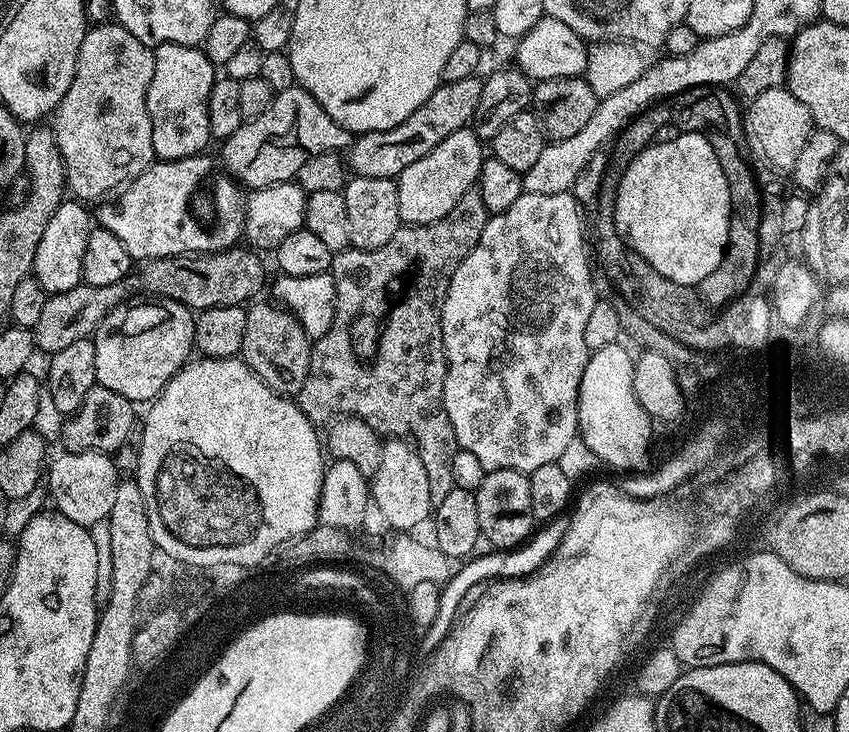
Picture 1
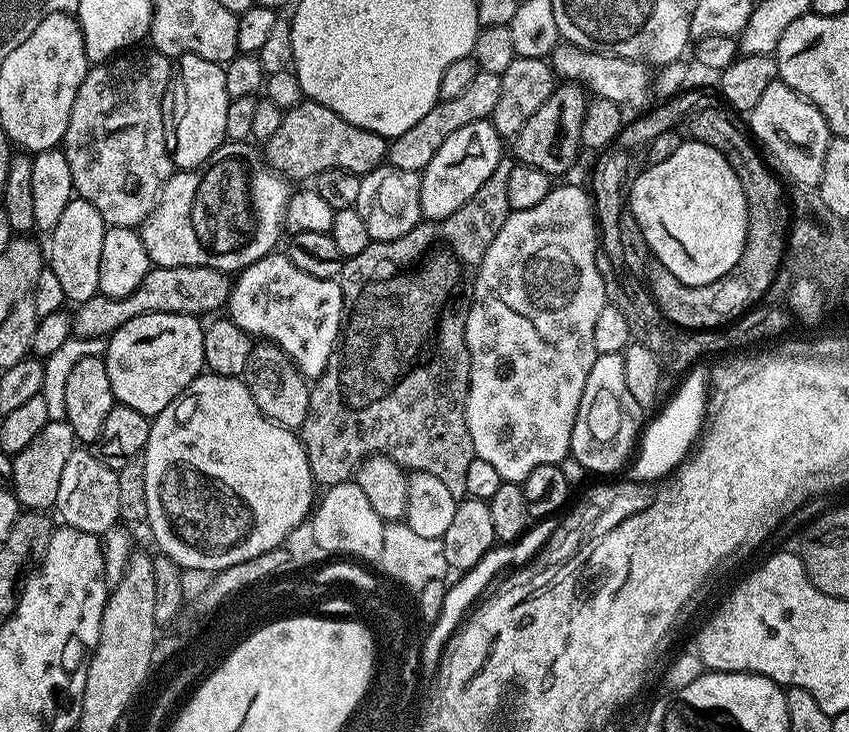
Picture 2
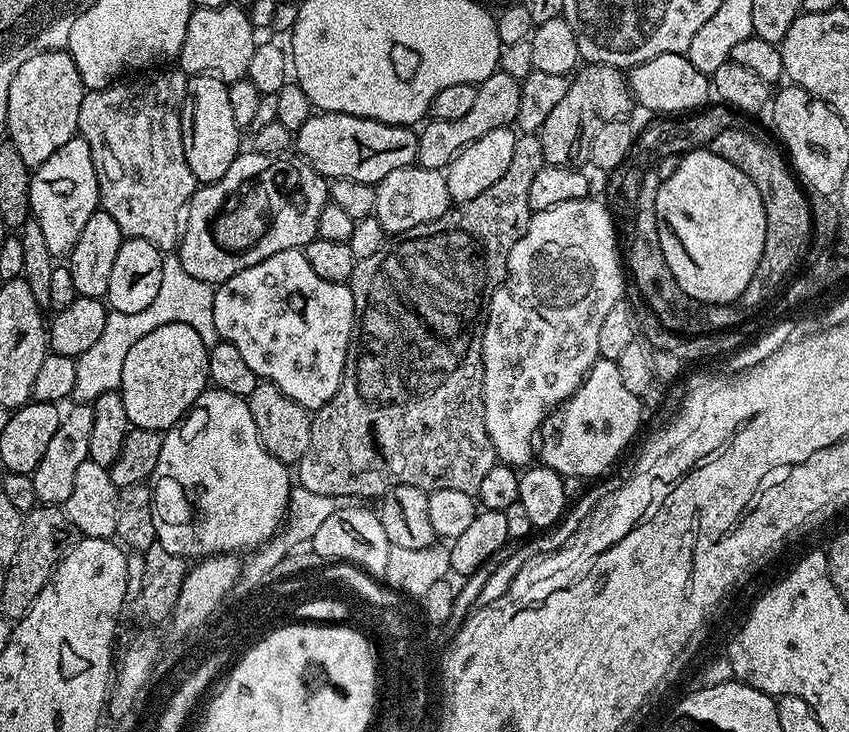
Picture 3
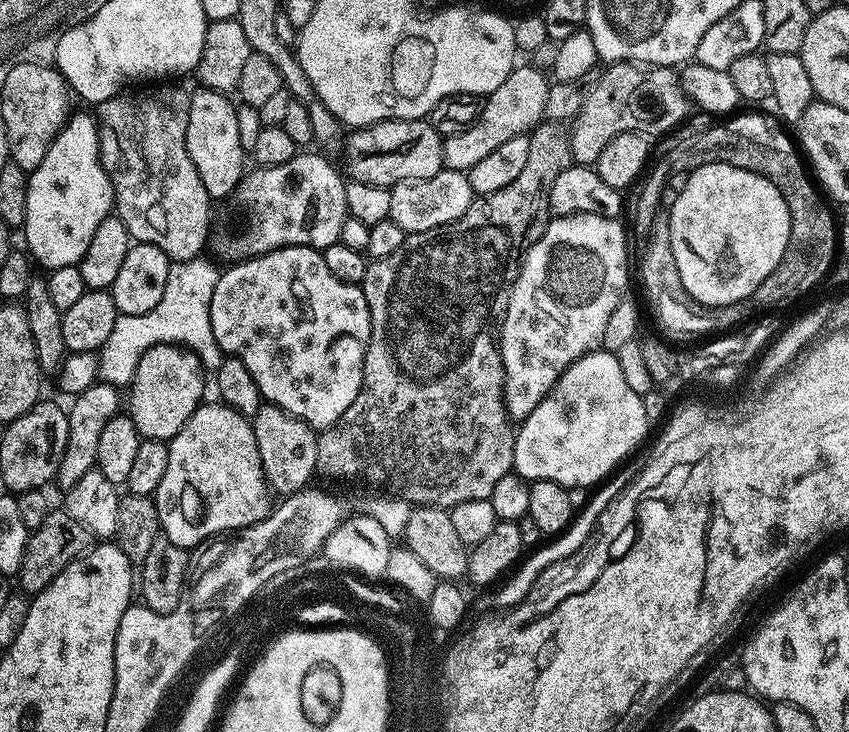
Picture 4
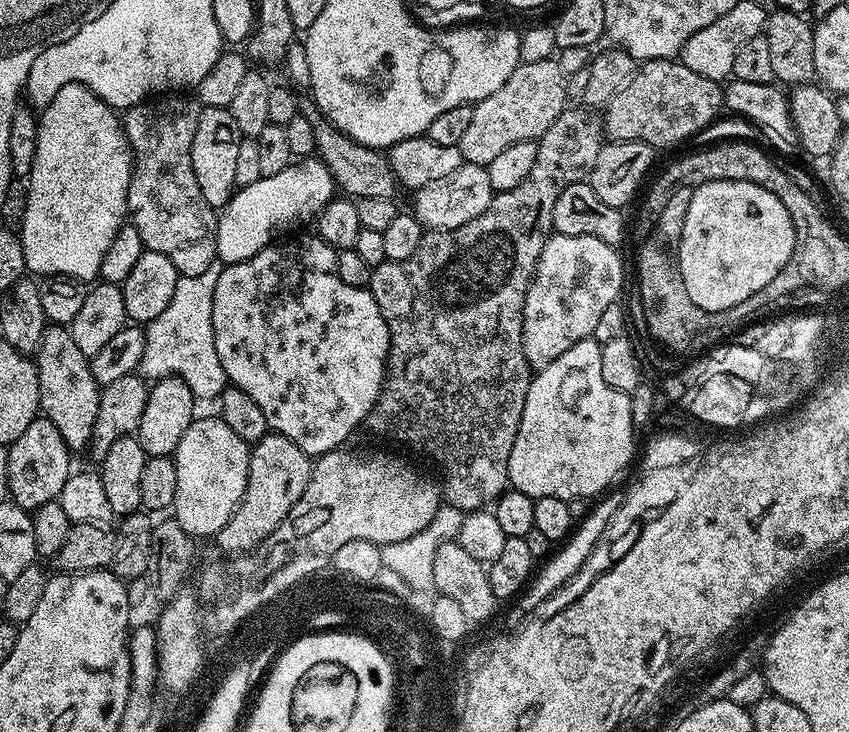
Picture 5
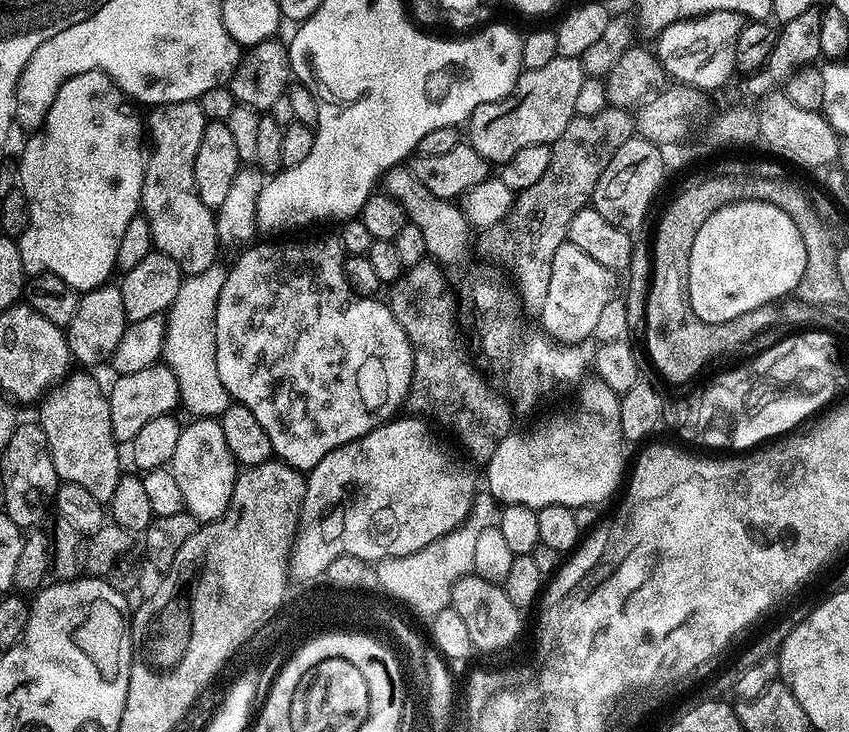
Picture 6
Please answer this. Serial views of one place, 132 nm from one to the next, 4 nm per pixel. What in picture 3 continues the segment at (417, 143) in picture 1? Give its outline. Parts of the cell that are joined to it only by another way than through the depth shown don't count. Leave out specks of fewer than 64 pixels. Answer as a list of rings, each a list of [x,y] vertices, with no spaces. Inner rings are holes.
[[[498,70],[489,80],[479,85],[474,98],[474,110],[466,114],[466,118],[454,118],[453,121],[429,119],[419,129],[420,145],[417,161],[421,168],[447,169],[448,163],[456,157],[470,142],[482,138],[482,134],[490,134],[490,130],[507,128],[517,119],[519,114],[521,81],[511,77],[509,73]]]

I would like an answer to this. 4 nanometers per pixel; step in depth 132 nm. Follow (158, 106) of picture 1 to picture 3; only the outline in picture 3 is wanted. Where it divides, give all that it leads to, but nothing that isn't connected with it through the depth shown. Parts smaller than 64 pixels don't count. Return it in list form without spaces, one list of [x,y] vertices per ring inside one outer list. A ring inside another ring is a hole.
[[[216,74],[189,75],[184,107],[180,110],[180,129],[186,162],[194,174],[197,185],[213,184],[230,170],[230,162],[240,155],[242,128],[235,124],[230,106],[229,85]]]

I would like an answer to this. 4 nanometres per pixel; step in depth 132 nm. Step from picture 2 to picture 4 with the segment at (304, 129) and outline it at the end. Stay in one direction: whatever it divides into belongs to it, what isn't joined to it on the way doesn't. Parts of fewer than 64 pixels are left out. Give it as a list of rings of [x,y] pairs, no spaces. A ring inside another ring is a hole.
[[[385,118],[382,122],[372,124],[368,128],[357,127],[352,137],[346,140],[348,146],[347,175],[358,182],[366,182],[370,186],[391,188],[398,182],[406,182],[406,178],[434,178],[444,168],[444,141],[434,130],[434,126],[424,118]]]

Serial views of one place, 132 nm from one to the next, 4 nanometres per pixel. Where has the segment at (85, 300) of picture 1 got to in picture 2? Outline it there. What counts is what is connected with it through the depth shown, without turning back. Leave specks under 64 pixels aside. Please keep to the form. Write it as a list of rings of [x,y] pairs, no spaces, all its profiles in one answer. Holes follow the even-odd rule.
[[[170,266],[169,268],[151,267],[142,286],[126,298],[106,298],[97,294],[85,304],[79,305],[71,313],[73,333],[81,340],[94,340],[107,337],[121,328],[130,318],[161,312],[162,314],[186,314],[204,318],[207,312],[216,312],[228,303],[232,292],[229,273],[219,272],[206,266]]]

